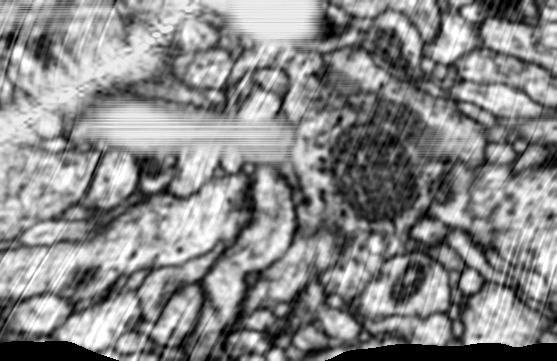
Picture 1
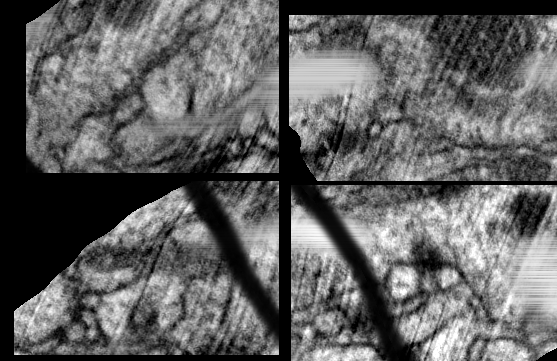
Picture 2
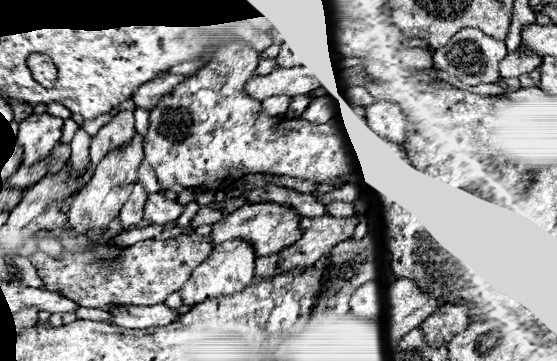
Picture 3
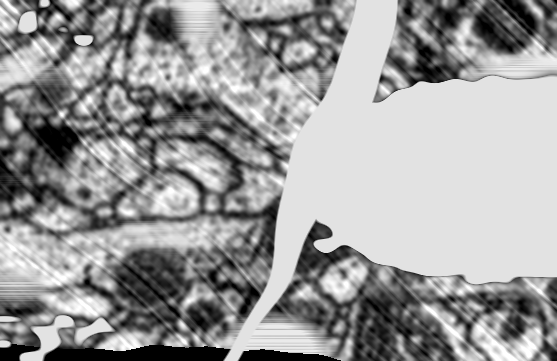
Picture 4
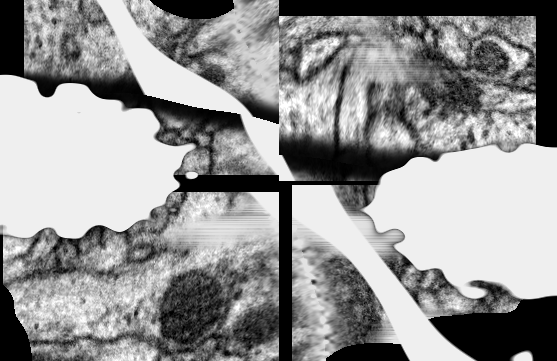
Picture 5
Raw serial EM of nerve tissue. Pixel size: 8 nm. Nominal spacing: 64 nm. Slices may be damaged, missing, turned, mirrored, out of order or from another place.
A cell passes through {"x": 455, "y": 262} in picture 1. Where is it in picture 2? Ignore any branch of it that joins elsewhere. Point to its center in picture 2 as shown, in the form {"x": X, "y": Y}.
{"x": 135, "y": 347}

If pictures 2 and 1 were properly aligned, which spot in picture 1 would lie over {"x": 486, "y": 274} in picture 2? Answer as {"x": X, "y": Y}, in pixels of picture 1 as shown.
{"x": 97, "y": 18}

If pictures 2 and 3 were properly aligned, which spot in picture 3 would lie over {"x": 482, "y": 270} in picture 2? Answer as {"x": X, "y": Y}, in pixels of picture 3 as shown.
{"x": 239, "y": 99}

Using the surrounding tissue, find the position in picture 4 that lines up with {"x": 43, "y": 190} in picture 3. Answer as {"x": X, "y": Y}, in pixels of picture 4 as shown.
{"x": 19, "y": 56}

